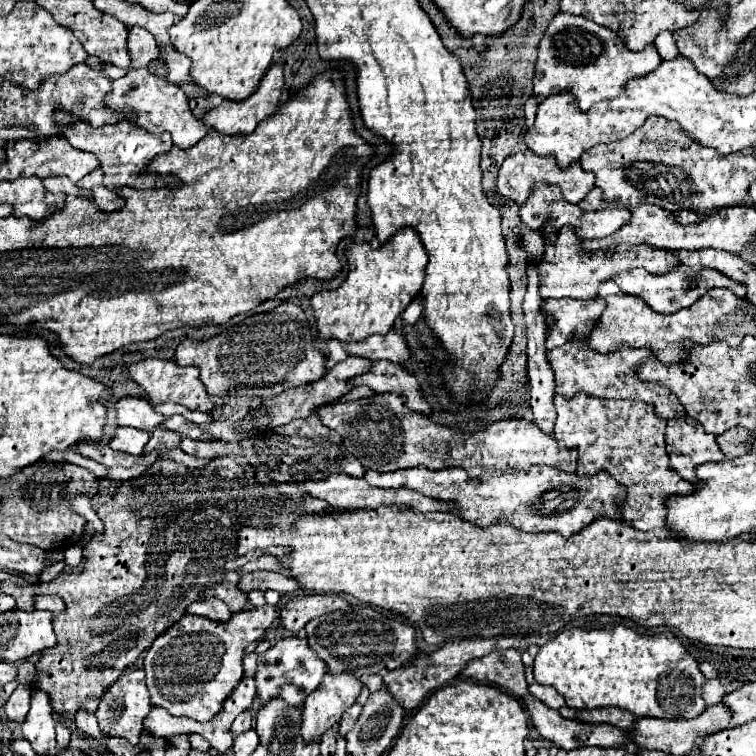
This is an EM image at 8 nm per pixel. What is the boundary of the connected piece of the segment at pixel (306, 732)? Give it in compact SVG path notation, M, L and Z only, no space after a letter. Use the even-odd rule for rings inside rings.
M325 673L321 687L313 691L303 703L301 735L309 741L319 741L319 737L333 727L341 715L355 703L361 693L363 683L353 673Z

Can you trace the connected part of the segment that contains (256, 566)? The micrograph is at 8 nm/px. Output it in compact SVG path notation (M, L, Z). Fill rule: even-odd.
M264 555L260 560L248 562L239 568L241 574L246 574L254 571L272 571L280 573L285 576L289 576L288 569L282 567L278 559L272 555Z

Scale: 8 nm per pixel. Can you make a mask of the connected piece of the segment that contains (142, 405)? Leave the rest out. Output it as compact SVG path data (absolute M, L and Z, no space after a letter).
M123 397L117 401L117 423L141 431L153 431L163 423L163 415L145 397Z

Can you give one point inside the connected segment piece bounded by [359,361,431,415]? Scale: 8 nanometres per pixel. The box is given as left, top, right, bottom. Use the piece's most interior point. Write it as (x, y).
(385, 376)

